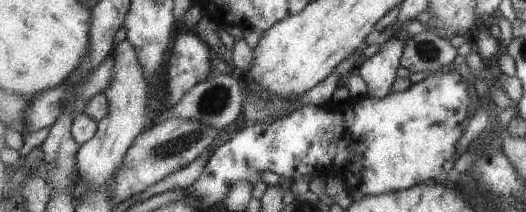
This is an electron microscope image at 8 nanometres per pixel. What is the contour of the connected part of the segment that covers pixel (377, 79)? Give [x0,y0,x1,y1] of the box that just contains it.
[358,36,404,99]

